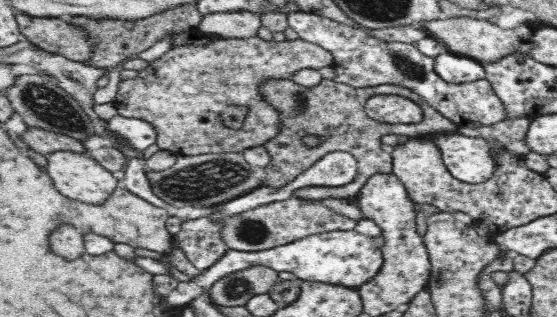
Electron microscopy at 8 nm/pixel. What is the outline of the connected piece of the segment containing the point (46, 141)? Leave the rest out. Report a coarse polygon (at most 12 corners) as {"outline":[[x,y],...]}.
{"outline":[[27,127],[20,136],[46,155],[60,150],[86,154],[82,140]]}

